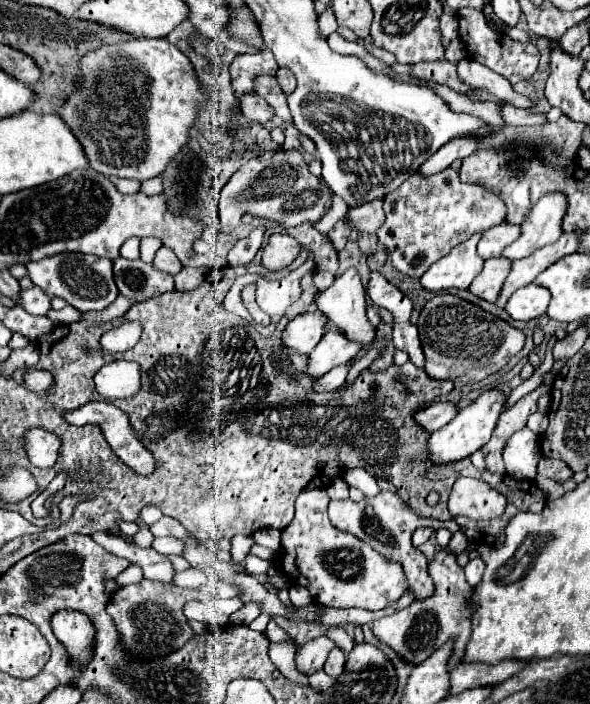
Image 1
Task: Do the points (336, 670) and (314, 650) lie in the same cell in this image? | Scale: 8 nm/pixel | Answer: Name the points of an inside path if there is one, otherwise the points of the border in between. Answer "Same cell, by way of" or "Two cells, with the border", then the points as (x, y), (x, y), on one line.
Two cells, with the border (322, 669), (322, 666), (325, 664), (326, 658), (329, 656), (329, 653), (336, 646)

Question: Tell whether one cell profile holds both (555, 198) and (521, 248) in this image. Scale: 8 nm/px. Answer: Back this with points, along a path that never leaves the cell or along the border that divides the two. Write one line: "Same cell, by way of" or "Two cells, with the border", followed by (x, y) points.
Same cell, by way of (538, 224)

